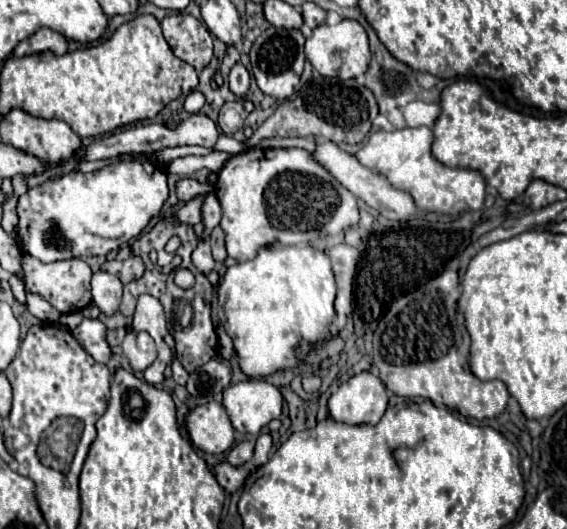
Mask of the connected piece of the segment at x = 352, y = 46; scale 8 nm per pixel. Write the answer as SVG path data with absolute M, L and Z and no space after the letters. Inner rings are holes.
M343 20L335 26L327 26L327 24L317 26L311 38L307 38L305 42L305 54L307 54L307 60L313 64L313 68L321 76L341 78L341 80L365 74L369 66L369 58L371 58L367 34L355 20Z

